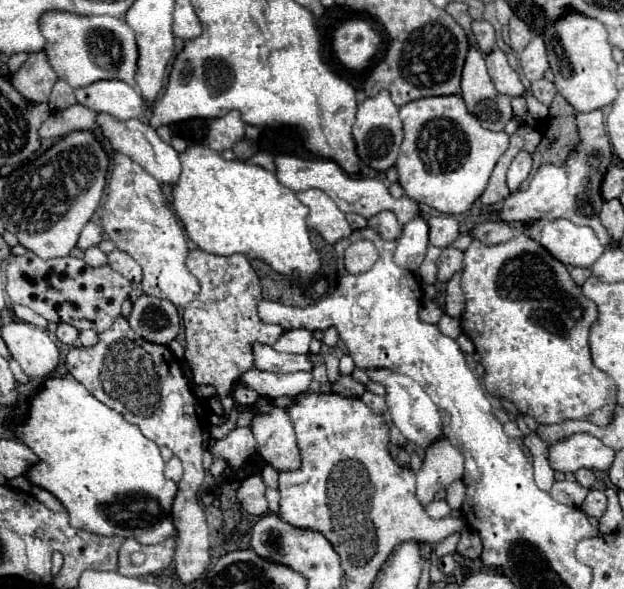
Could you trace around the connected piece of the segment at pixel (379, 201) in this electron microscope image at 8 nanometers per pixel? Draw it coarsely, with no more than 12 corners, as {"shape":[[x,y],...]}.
{"shape":[[274,156],[292,192],[324,190],[342,212],[392,210],[402,224],[420,212],[380,180],[352,178],[334,160]]}

